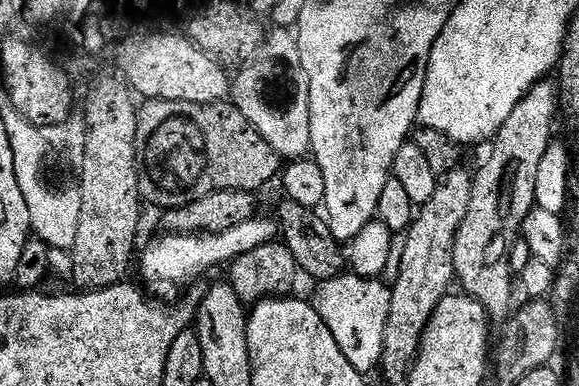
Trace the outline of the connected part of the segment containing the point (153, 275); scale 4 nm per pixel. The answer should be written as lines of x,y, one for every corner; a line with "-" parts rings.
254,216
245,223
231,227
230,231
204,234
164,234
149,244
142,257
139,257
139,269
144,279
155,285
183,285
187,281
199,278
219,263
230,264
239,255
265,246
280,236
280,224
274,219

